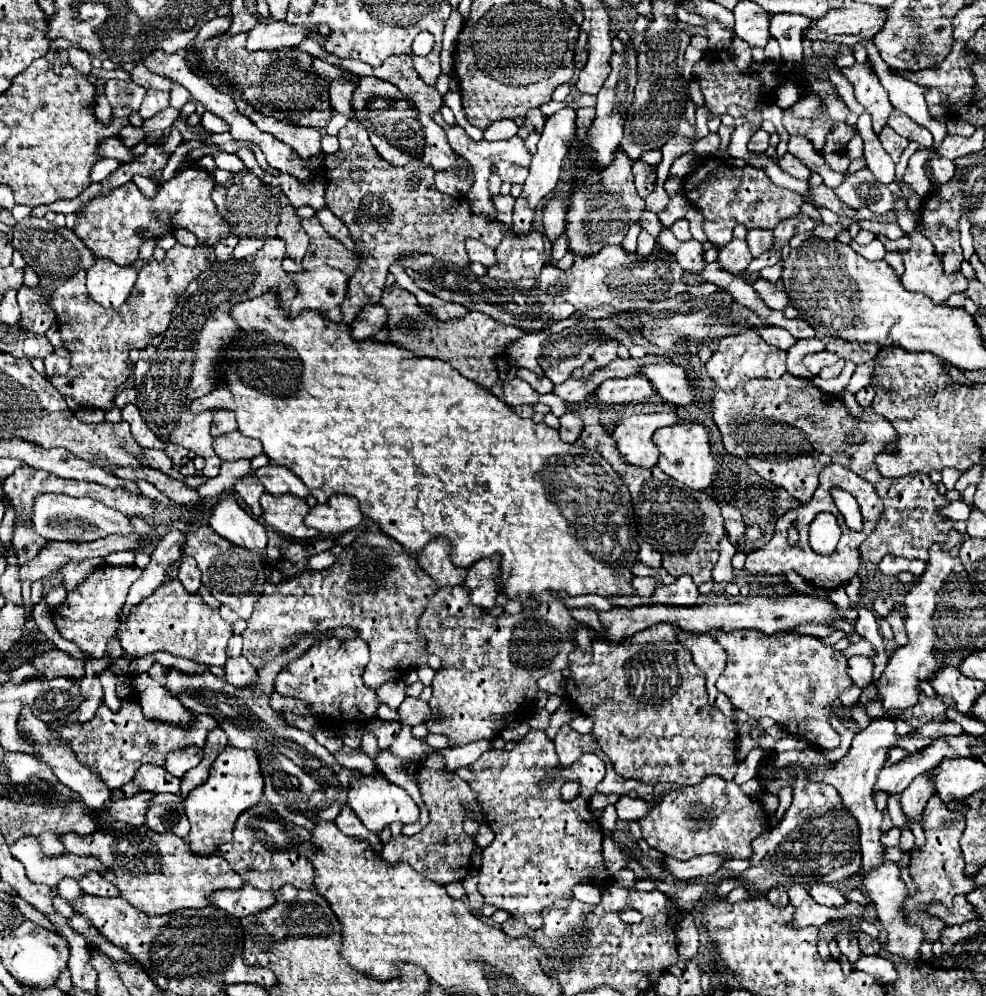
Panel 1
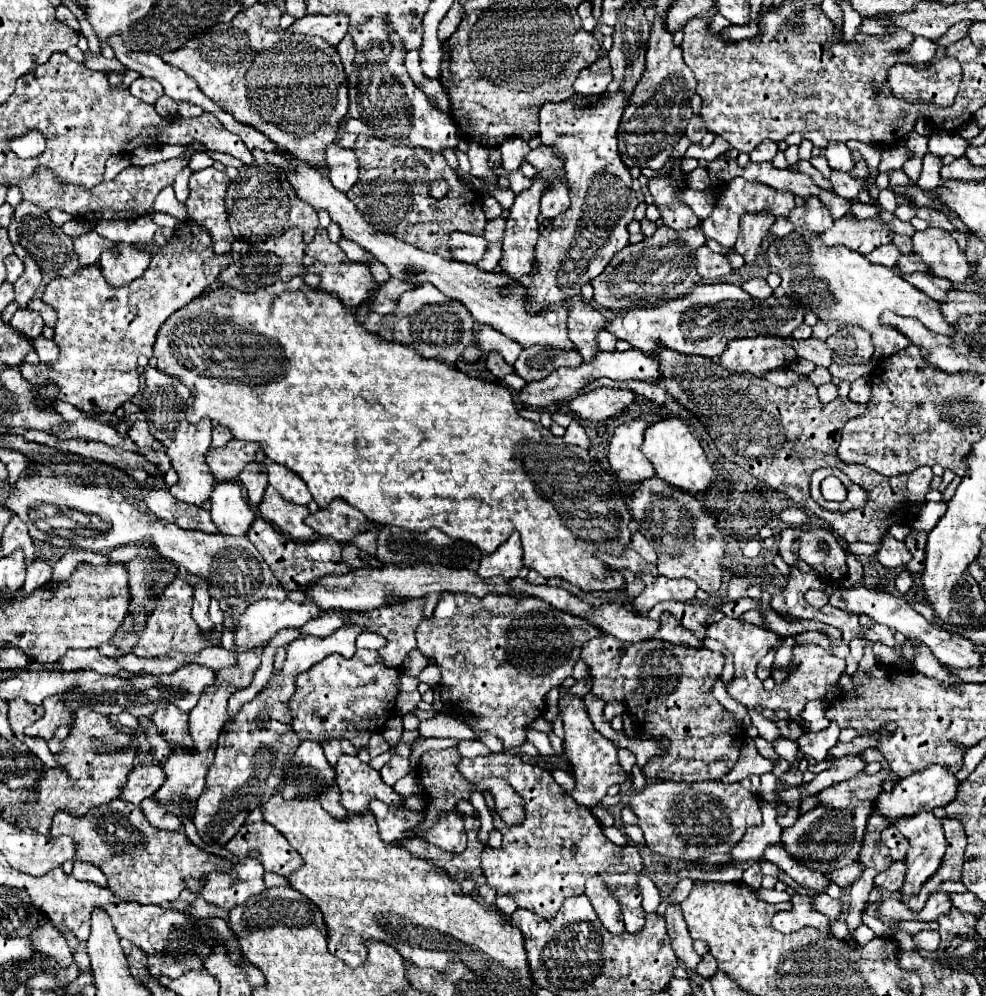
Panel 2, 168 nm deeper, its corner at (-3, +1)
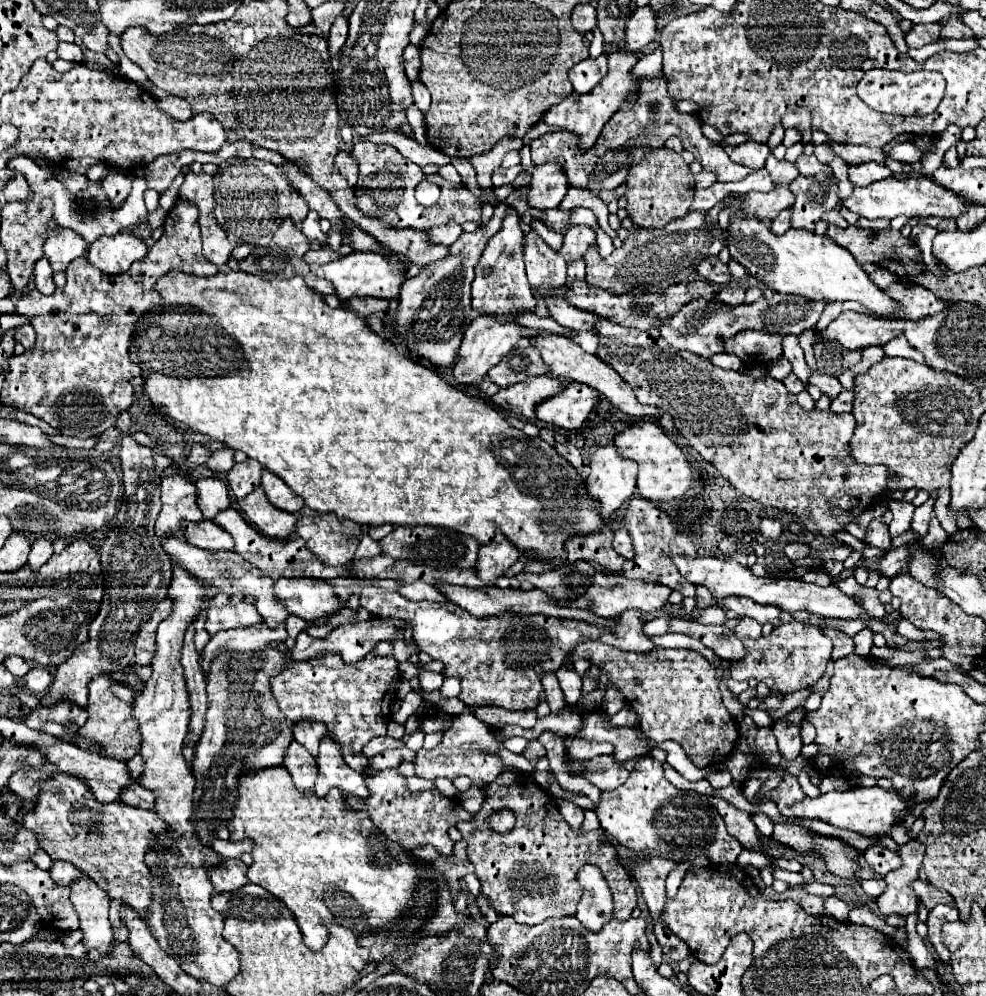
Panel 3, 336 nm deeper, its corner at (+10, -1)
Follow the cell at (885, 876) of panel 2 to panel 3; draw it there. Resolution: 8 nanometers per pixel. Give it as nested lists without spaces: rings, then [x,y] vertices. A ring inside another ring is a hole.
[[[875,878],[875,880],[863,880],[863,882],[861,882],[861,888],[863,888],[863,892],[865,892],[867,896],[877,898],[877,896],[881,896],[881,894],[885,892],[885,880],[883,880],[883,878]]]

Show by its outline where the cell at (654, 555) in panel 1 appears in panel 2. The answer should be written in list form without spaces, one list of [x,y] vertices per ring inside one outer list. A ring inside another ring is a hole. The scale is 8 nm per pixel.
[[[634,532],[634,534],[632,534],[632,548],[634,548],[644,560],[656,564],[656,552],[652,550],[652,546],[648,544],[648,540],[646,540],[640,532]]]

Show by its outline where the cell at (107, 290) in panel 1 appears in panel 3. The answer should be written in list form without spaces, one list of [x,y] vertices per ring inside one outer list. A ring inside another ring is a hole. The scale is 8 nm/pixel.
[[[119,232],[115,236],[97,238],[87,254],[87,260],[105,274],[123,274],[135,260],[145,258],[147,244],[137,236]]]

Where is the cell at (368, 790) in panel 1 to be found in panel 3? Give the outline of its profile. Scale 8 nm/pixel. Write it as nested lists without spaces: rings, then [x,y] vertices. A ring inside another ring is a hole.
[[[325,736],[319,746],[319,756],[317,756],[317,766],[319,766],[319,778],[315,786],[317,796],[325,796],[331,788],[339,788],[343,794],[353,794],[359,798],[369,796],[369,788],[365,786],[363,774],[355,772],[347,762],[343,760],[341,748],[331,736]]]

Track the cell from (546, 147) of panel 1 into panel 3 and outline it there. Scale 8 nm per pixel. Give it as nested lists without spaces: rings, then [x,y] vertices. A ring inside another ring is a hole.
[[[507,208],[507,216],[501,224],[501,230],[489,240],[487,248],[481,254],[481,260],[475,268],[473,290],[473,308],[483,314],[507,314],[509,310],[529,310],[533,312],[533,294],[525,276],[523,252],[525,252],[525,234],[519,226],[519,214],[515,208]]]

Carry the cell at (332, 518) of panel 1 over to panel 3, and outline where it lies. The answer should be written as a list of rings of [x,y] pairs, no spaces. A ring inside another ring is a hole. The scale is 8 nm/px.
[[[333,512],[299,518],[297,534],[307,542],[309,550],[329,566],[351,562],[363,536],[359,524],[349,518],[339,518]]]

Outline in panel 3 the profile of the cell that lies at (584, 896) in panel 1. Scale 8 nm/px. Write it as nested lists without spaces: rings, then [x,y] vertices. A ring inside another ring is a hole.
[[[585,864],[577,872],[577,882],[583,888],[583,894],[575,916],[587,930],[599,932],[607,922],[613,920],[613,896],[609,884],[605,882],[601,870],[591,864]]]

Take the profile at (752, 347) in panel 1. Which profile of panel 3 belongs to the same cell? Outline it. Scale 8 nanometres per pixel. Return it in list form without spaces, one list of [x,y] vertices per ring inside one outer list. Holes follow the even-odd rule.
[[[743,330],[733,338],[729,338],[729,342],[725,342],[725,352],[739,356],[741,362],[745,364],[751,364],[751,362],[771,364],[783,354],[781,336],[773,336],[757,330]]]

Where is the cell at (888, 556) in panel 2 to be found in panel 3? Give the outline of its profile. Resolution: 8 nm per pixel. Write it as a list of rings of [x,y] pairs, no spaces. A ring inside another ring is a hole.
[[[875,518],[869,526],[867,526],[867,532],[865,532],[865,542],[871,546],[871,548],[879,548],[879,550],[889,550],[891,548],[891,536],[887,532],[887,526]]]

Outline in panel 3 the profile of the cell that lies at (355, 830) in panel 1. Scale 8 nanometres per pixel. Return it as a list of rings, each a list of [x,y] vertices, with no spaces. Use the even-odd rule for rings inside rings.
[[[293,740],[293,746],[289,746],[289,754],[285,754],[283,766],[289,770],[293,784],[301,792],[313,792],[315,780],[319,776],[317,772],[317,762],[315,758],[299,744]]]

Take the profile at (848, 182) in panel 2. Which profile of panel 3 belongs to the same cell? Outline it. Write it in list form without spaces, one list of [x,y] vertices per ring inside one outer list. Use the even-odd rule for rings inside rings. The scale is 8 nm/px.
[[[799,156],[797,158],[797,170],[803,174],[803,176],[815,176],[815,174],[821,174],[821,172],[825,172],[825,174],[829,174],[831,172],[831,168],[827,166],[827,164],[821,164],[815,156]]]

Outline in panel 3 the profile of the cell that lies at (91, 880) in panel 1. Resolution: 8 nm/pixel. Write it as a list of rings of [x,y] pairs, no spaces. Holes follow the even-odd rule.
[[[53,862],[49,872],[59,886],[69,886],[81,874],[81,870],[77,870],[77,866],[73,866],[71,862]]]

